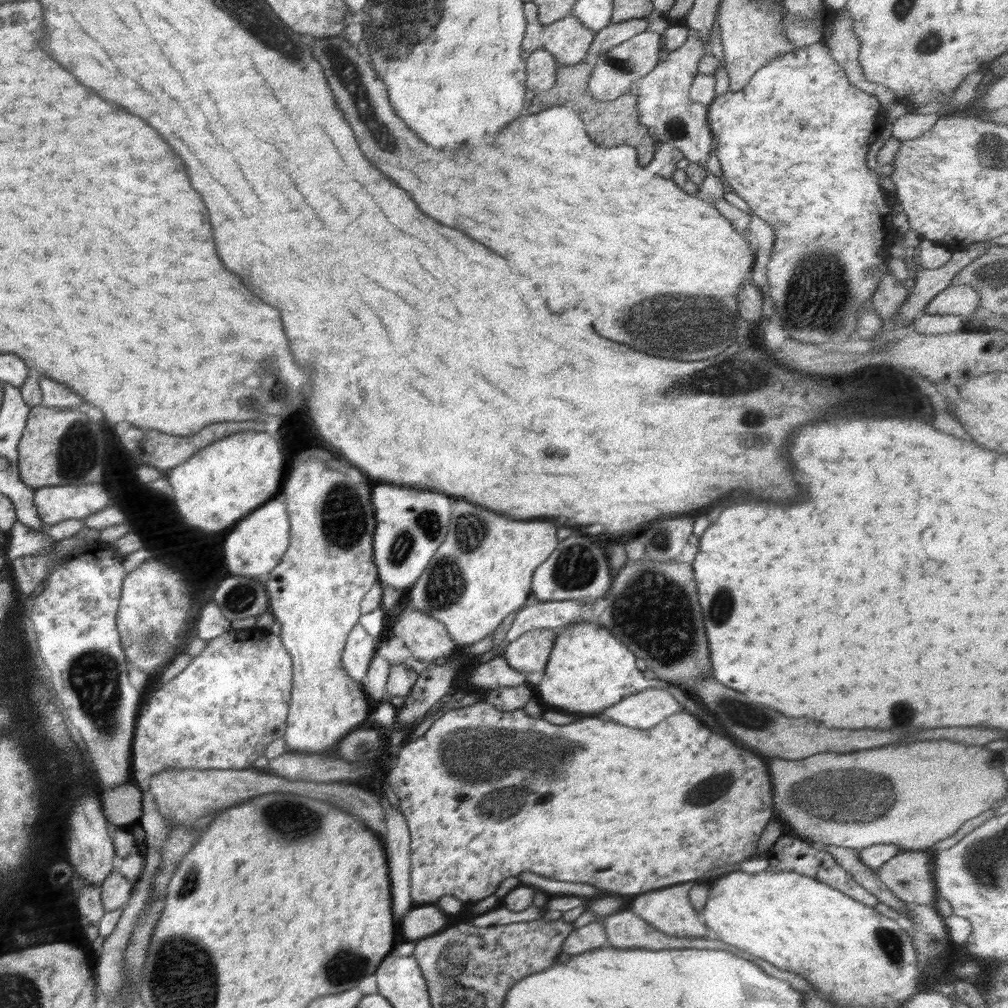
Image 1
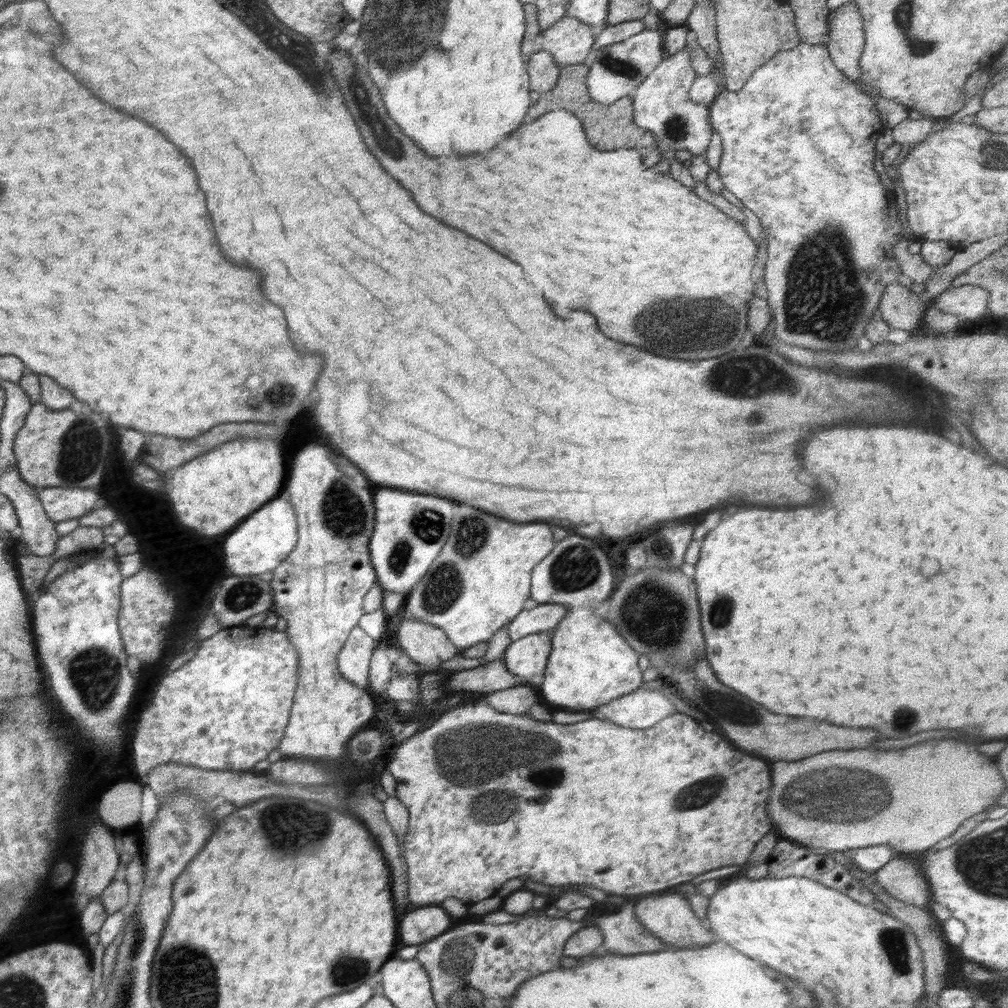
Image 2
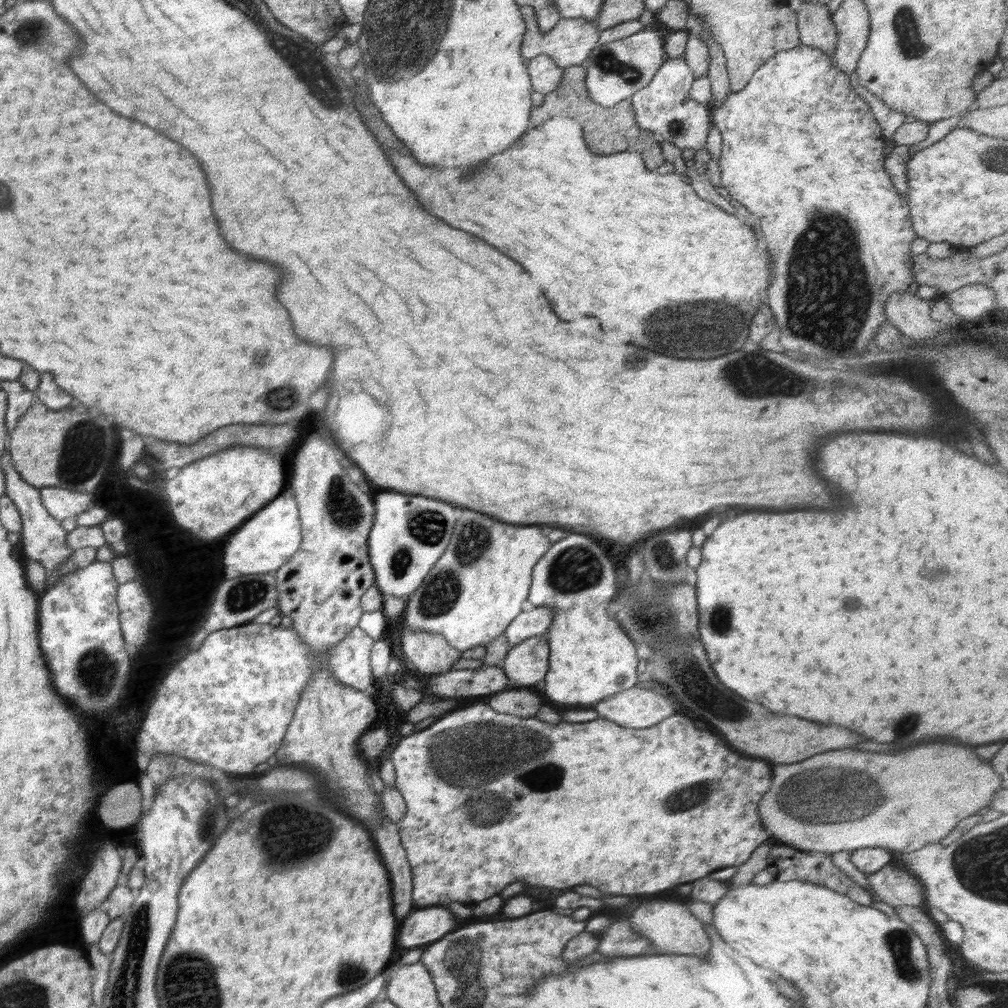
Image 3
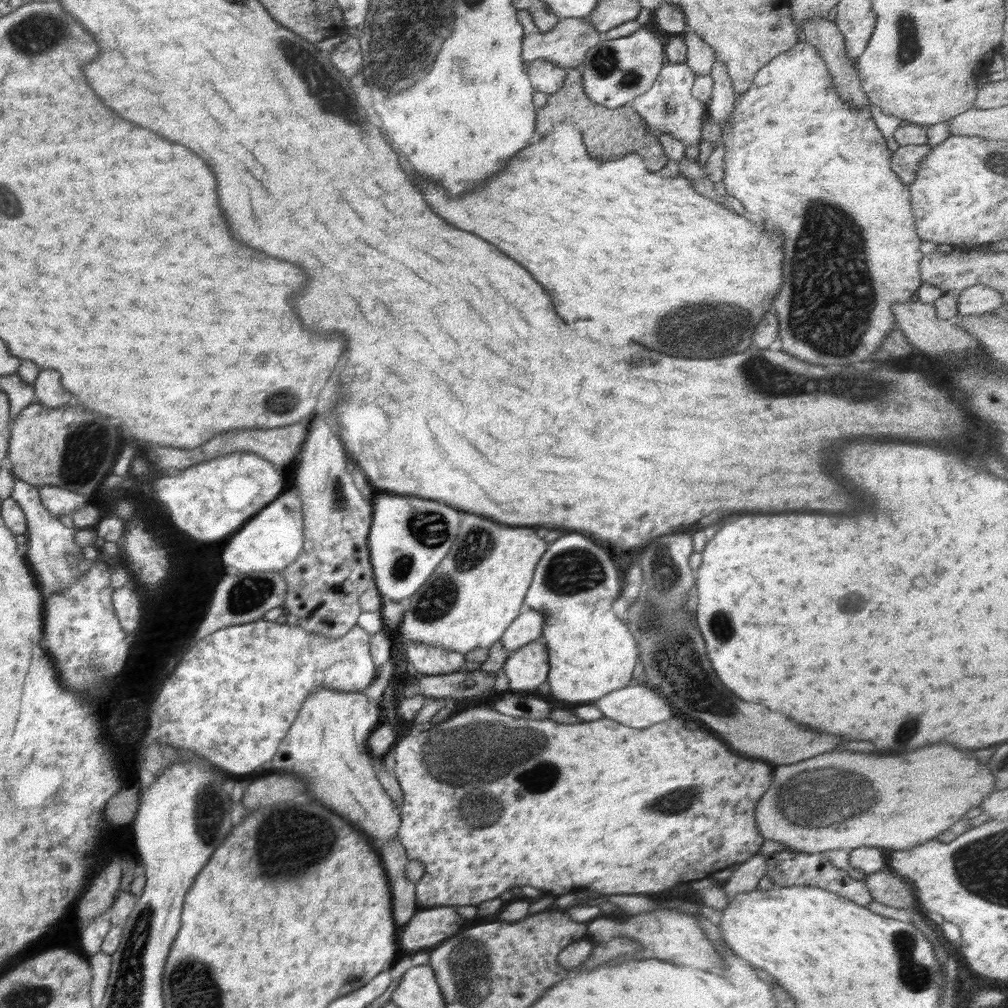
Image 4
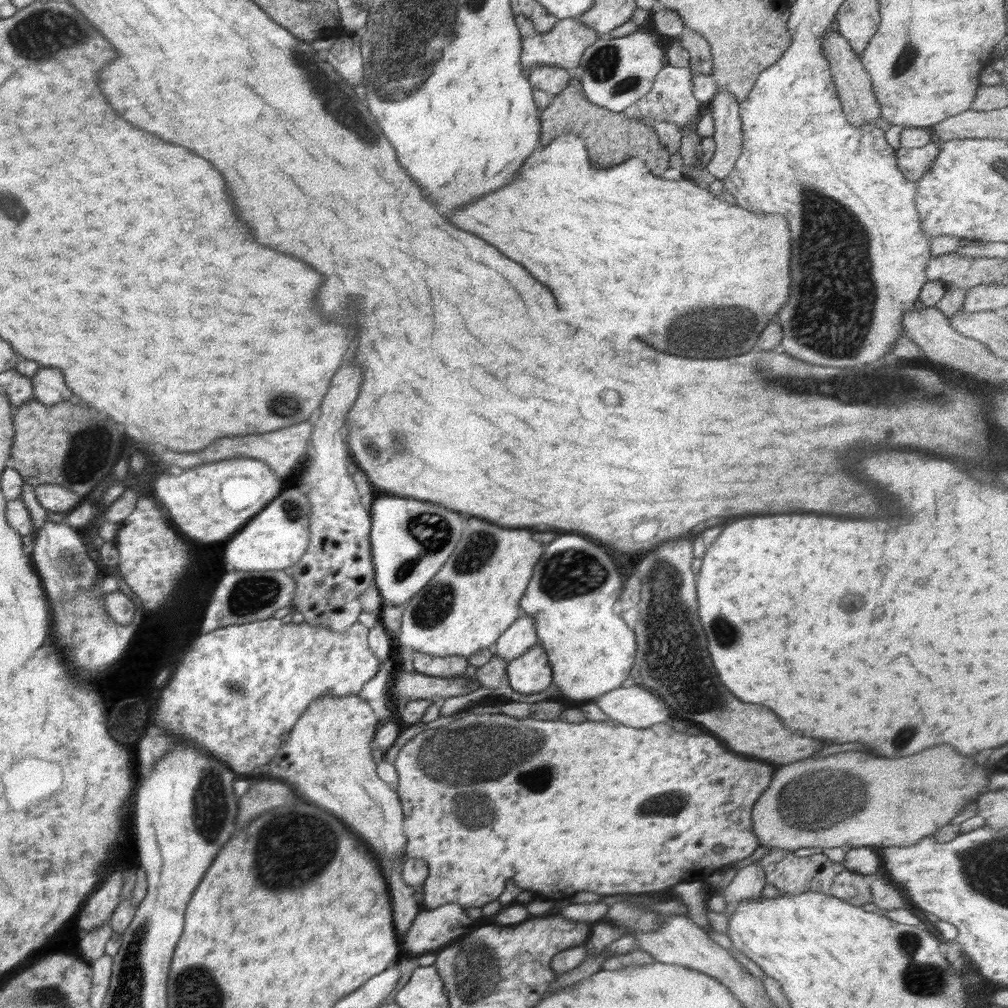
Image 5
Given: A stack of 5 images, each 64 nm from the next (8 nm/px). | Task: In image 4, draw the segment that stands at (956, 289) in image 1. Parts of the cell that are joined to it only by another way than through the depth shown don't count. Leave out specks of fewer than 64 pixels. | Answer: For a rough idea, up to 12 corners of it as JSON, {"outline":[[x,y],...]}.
{"outline":[[985,284],[958,291],[958,314],[992,313],[1003,294]]}

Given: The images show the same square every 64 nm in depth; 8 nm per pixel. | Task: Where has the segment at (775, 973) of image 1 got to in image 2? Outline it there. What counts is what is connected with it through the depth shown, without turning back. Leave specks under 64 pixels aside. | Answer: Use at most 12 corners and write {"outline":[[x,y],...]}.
{"outline":[[634,902],[616,914],[586,914],[604,936],[600,951],[638,954],[664,950],[636,920]]}

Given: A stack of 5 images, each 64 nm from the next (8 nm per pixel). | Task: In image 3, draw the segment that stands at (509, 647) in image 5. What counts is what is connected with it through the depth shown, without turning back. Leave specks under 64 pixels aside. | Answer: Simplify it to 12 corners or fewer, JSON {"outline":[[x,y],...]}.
{"outline":[[548,606],[522,611],[506,628],[510,647],[547,633]]}

